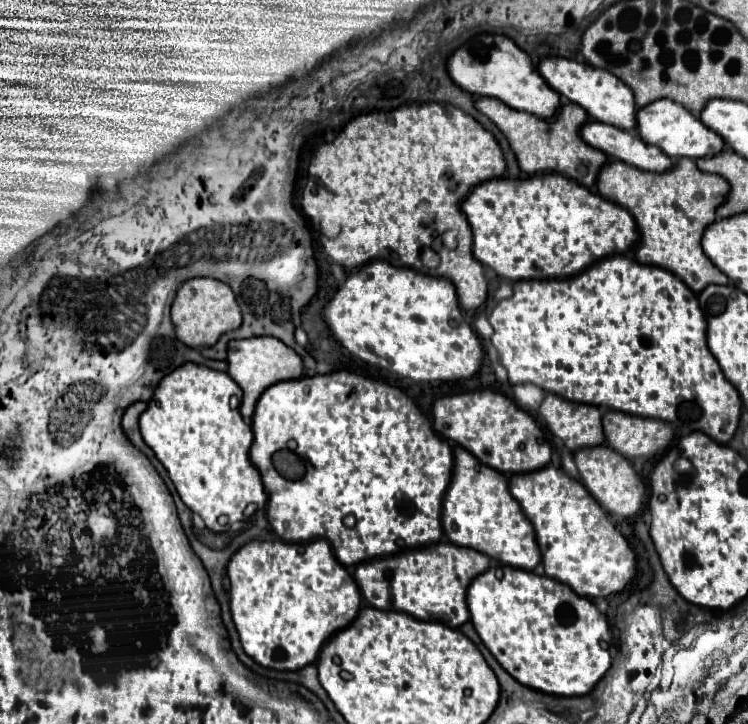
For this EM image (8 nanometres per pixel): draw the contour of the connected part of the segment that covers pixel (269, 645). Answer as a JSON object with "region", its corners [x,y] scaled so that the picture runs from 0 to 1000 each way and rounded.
{"region":[[[373,746],[370,749],[333,749],[309,771],[309,776],[303,782],[303,793],[306,793],[306,804],[309,804],[309,845],[311,845],[311,856],[314,856],[320,881],[322,881],[322,892],[330,906],[336,906],[344,917],[349,917],[354,923],[400,925],[405,920],[418,917],[426,909],[426,901],[434,892],[434,887],[440,887],[440,881],[445,876],[459,870],[472,856],[472,851],[477,851],[477,845],[483,840],[483,815],[477,815],[477,804],[472,804],[472,796],[451,776],[445,757],[434,746],[400,749],[400,751],[384,751],[384,749],[373,749]]]}

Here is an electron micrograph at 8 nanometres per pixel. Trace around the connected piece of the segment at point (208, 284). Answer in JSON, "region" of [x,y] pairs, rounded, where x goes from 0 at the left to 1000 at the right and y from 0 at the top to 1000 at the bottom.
{"region":[[[258,384],[242,392],[229,423],[229,442],[237,467],[258,481],[285,478],[301,459],[317,456],[322,450],[322,428],[314,417],[311,401],[285,384]]]}

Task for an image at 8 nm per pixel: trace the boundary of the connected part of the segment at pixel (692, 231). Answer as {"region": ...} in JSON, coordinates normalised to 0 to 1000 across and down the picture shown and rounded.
{"region":[[[910,218],[902,232],[897,232],[894,238],[886,240],[876,240],[876,238],[862,238],[854,232],[846,232],[836,224],[828,221],[814,221],[814,227],[806,229],[806,235],[801,238],[798,246],[798,265],[814,276],[822,279],[828,285],[833,285],[836,290],[844,293],[844,298],[849,301],[857,329],[854,337],[849,340],[849,356],[857,365],[868,365],[868,367],[884,367],[889,373],[897,373],[900,378],[905,378],[929,406],[934,406],[943,395],[948,392],[972,392],[975,384],[943,354],[940,343],[937,343],[937,326],[943,320],[943,315],[948,309],[956,307],[956,293],[959,285],[964,285],[964,279],[969,279],[972,268],[975,268],[975,254],[969,251],[969,246],[964,246],[961,240],[943,240],[937,235],[932,235],[932,229],[921,221],[921,218]]]}

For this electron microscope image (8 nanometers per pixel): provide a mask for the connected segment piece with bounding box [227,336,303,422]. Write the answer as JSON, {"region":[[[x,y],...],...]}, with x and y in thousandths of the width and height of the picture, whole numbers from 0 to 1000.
{"region":[[[344,464],[344,467],[330,467],[330,470],[311,470],[306,472],[306,519],[322,533],[325,539],[325,555],[322,555],[322,575],[328,583],[336,583],[336,575],[341,569],[341,558],[346,547],[370,528],[378,525],[397,525],[405,517],[405,497],[402,492],[381,478],[376,470],[365,464]]]}

